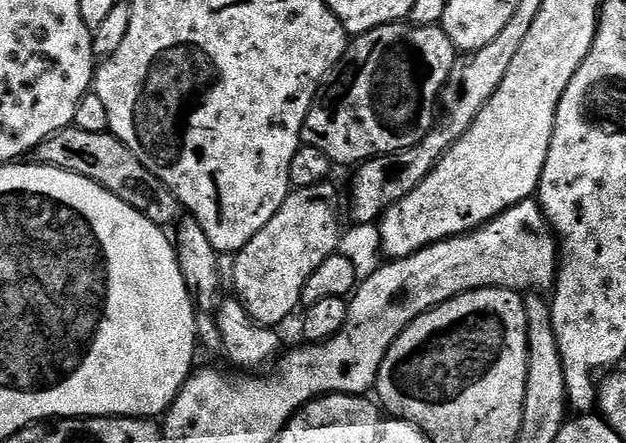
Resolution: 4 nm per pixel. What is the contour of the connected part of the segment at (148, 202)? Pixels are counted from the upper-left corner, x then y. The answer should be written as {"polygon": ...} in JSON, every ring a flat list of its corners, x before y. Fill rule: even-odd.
{"polygon":[[73,127,62,129,35,146,32,150,32,157,39,165,56,167,80,175,84,179,92,179,92,183,104,187,112,195,116,195,116,199,128,203,128,207,140,211,149,221,157,225,170,227,172,224,173,226,183,216,184,210,182,204,176,199,176,195,172,195,172,191,164,187,164,183,160,183,160,179,156,179,156,175,152,175,152,171,148,171,148,167,144,167,144,163,140,163,140,159,136,159,136,155,132,155,132,151,128,151,128,147,124,147,124,143,120,143,120,139,116,139,109,131,97,133,96,131,80,131]]}

